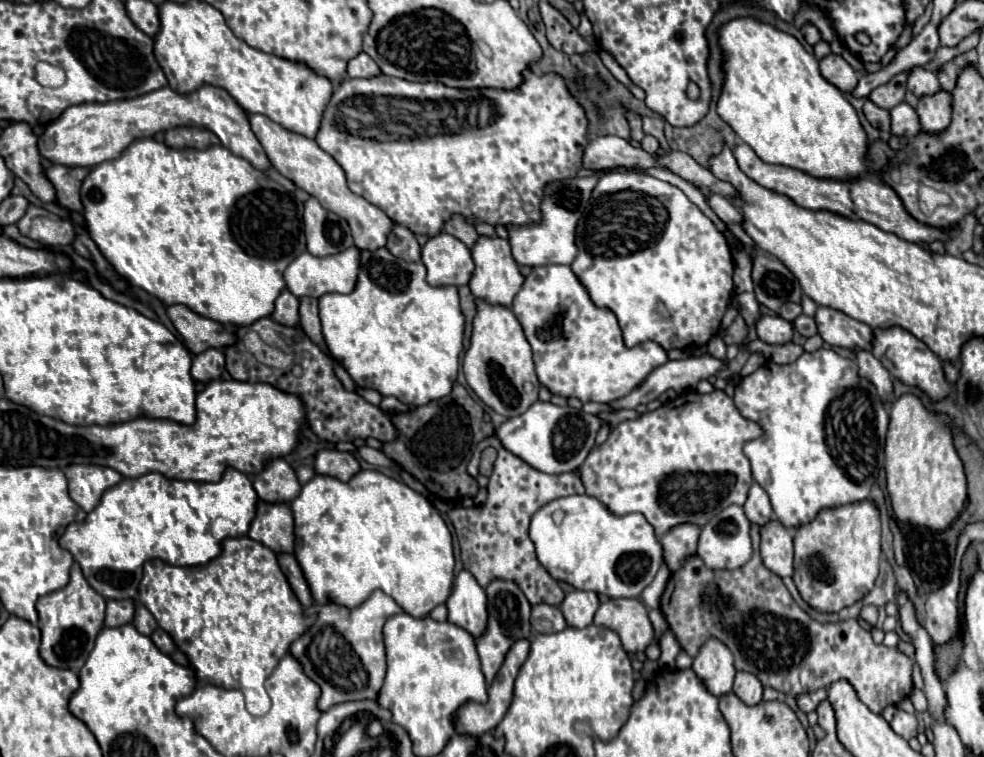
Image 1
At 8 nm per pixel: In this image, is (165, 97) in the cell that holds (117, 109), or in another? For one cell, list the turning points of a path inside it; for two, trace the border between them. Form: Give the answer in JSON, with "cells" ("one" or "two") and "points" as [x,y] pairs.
{"cells":"one","points":[[141,102]]}

